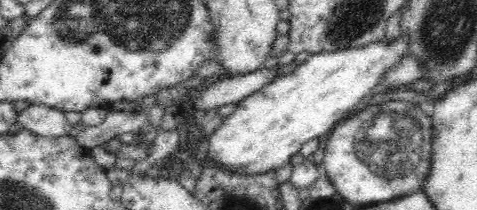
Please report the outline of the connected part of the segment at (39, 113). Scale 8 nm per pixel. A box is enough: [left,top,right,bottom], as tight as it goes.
[17,104,73,137]

